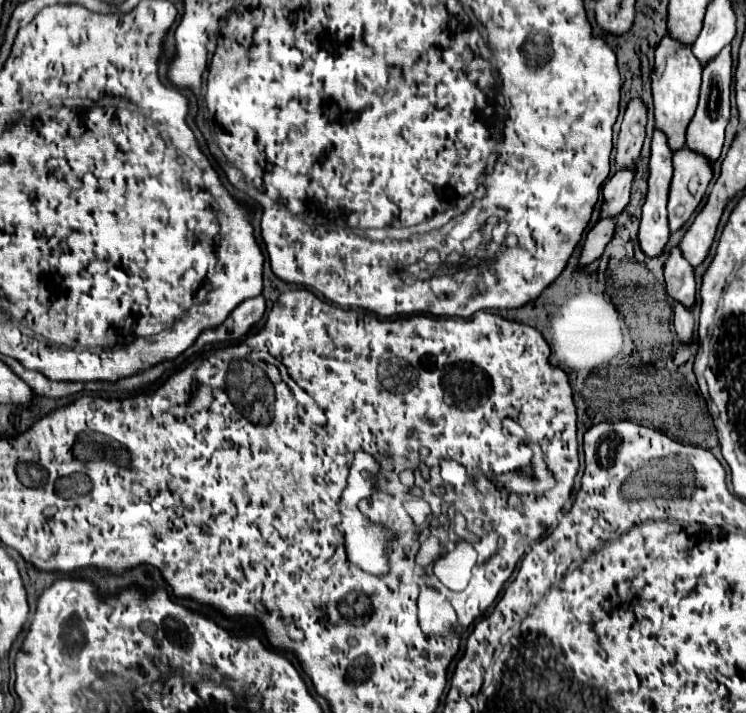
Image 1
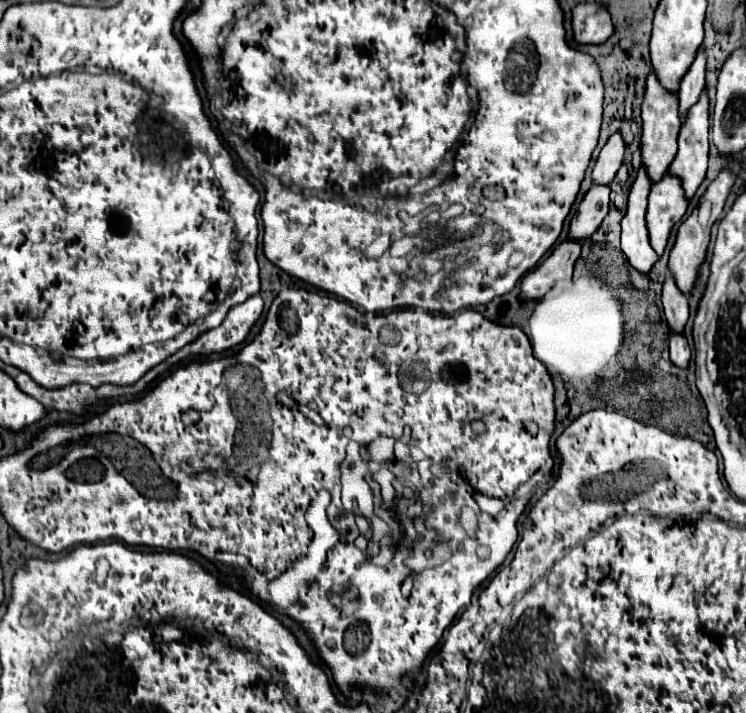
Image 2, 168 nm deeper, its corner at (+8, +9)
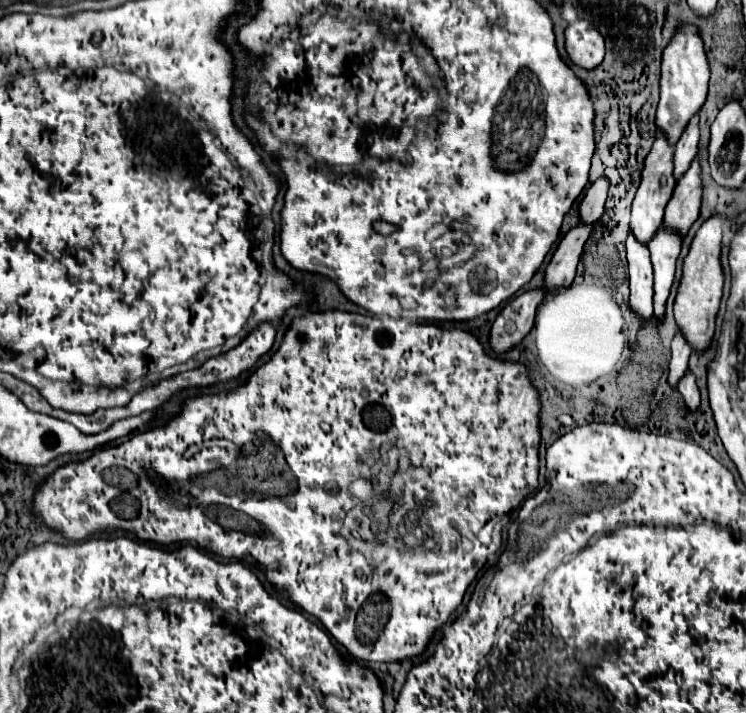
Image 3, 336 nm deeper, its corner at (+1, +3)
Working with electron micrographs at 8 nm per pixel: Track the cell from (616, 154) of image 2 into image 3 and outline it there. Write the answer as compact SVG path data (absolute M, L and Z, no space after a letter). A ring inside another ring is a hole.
M599 178L595 184L591 184L591 188L585 192L585 196L581 198L581 204L579 204L581 224L591 224L591 222L599 220L599 216L603 214L607 190L609 190L607 178Z

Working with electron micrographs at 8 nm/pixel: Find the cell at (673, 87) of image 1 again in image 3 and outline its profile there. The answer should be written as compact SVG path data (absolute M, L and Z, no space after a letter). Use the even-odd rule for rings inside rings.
M657 138L651 152L645 158L645 168L641 172L641 184L637 188L637 194L635 194L635 200L631 206L631 224L629 224L631 234L641 244L647 244L659 230L659 226L663 222L665 206L673 194L675 180L671 178L671 154L673 154L673 150L667 150L667 142L663 142L663 138Z

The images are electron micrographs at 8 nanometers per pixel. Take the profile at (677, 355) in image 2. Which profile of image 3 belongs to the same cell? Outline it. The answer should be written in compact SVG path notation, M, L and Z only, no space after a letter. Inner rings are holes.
M687 372L687 374L681 378L677 390L679 390L685 406L689 408L689 412L695 412L695 410L699 408L699 388L697 388L697 384L695 384L695 376Z

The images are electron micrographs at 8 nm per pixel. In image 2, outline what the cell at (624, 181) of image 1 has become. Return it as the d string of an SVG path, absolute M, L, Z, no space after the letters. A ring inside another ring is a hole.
M594 184L584 200L580 202L578 214L570 222L570 234L568 238L588 238L598 230L602 220L608 214L608 204L610 204L610 186L608 184Z

